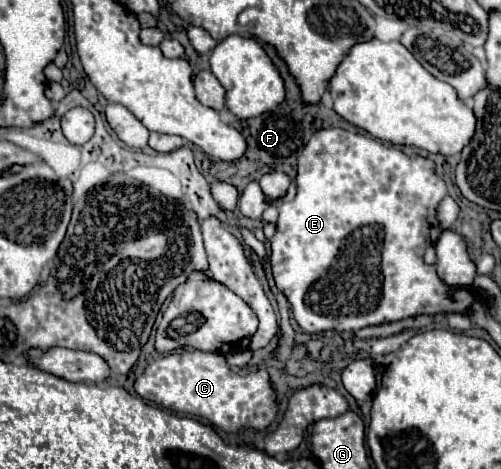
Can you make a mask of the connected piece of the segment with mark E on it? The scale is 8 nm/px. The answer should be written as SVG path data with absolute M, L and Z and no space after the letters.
M329 127L329 129L319 129L311 135L309 143L303 147L303 153L297 159L297 177L295 177L295 185L297 185L297 195L291 203L283 203L279 207L279 221L277 221L277 233L271 239L271 255L269 255L269 263L271 263L271 271L273 271L273 279L277 289L287 297L287 301L291 303L293 309L293 317L295 321L307 331L307 333L321 333L321 331L357 331L361 327L367 325L383 325L383 323L391 323L391 321L401 321L407 317L417 317L417 315L437 315L437 313L471 313L473 311L473 303L481 301L485 303L485 291L479 287L449 287L445 285L439 275L435 273L433 265L427 265L423 261L423 253L427 247L435 245L435 241L441 235L441 227L439 227L439 219L437 219L437 205L443 201L443 197L447 195L447 185L441 177L437 177L435 173L435 163L427 157L415 155L409 157L405 155L401 149L397 147L387 147L381 141L373 139L373 137L365 137L359 133L351 133L347 129L341 127Z

